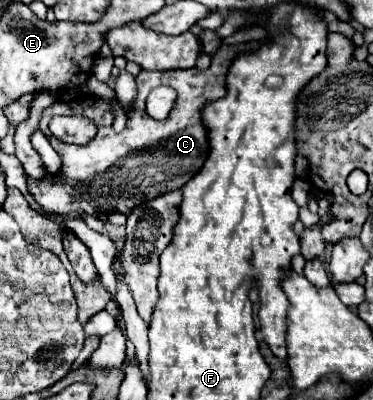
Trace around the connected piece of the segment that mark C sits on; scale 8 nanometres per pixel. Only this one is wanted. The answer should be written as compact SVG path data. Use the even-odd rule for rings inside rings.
M260 42L220 48L214 54L214 58L218 60L216 76L198 68L174 72L142 70L136 76L138 96L134 100L134 108L128 114L124 132L120 134L112 130L110 104L98 96L80 96L72 102L54 102L52 108L44 110L40 130L50 140L52 148L62 156L62 168L56 174L46 174L40 180L26 176L28 192L42 206L44 214L62 220L84 220L86 216L98 216L100 212L104 216L108 216L110 212L130 214L136 206L150 202L152 198L158 198L166 192L182 188L196 174L196 170L200 170L204 158L208 156L208 138L200 122L202 104L224 96L224 72L228 70L228 60L232 60L242 50L252 50L256 46L260 46ZM156 86L170 86L178 92L178 100L166 120L154 120L146 114L146 96ZM76 110L78 114L90 118L98 128L98 134L84 146L62 144L48 130L48 122L52 116L76 114Z

